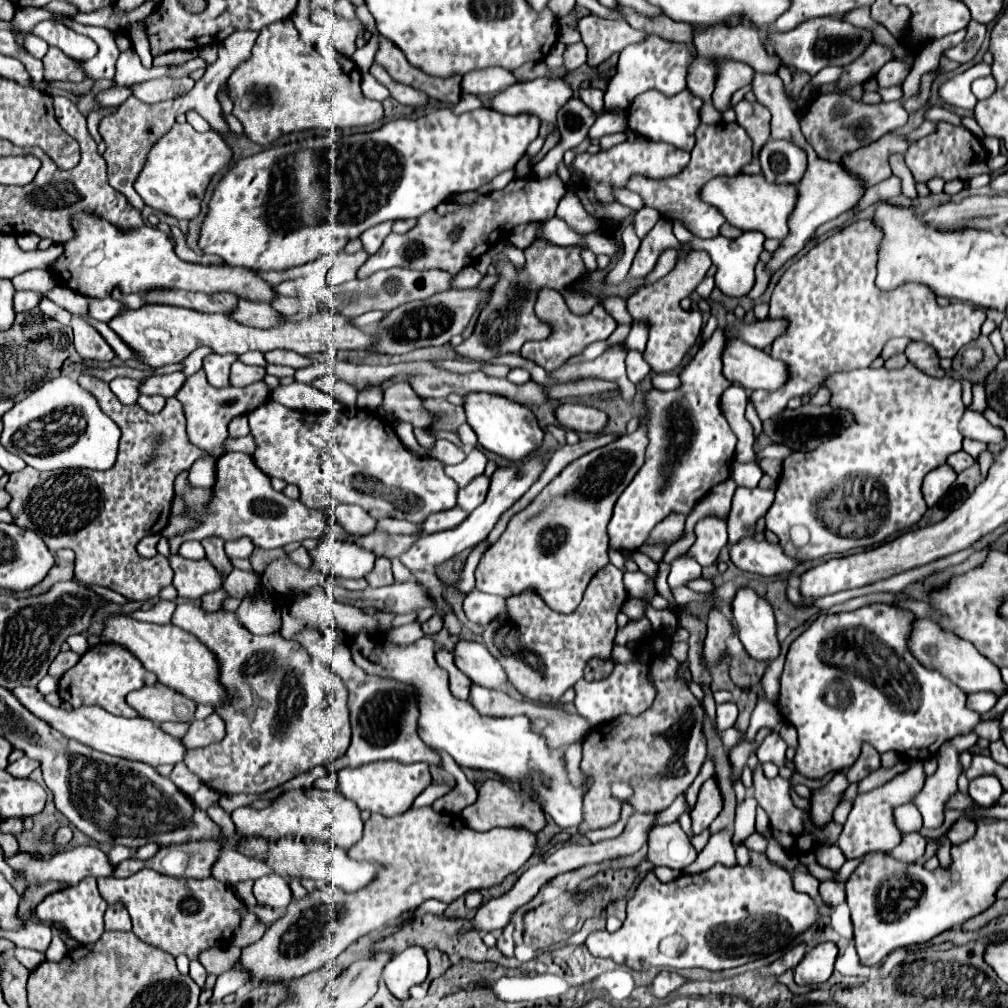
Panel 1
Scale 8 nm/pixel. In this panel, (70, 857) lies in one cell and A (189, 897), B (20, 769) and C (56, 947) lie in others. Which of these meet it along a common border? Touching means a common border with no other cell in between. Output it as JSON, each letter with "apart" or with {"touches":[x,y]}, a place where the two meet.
{"A":{"touches":[104,876]},"B":"apart","C":"apart"}

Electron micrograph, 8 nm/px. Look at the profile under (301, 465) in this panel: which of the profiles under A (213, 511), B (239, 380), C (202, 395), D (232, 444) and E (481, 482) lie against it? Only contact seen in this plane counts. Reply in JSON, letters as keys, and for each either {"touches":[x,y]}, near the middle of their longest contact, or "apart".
{"A":{"touches":[259,467]},"B":"apart","C":{"touches":[257,407]},"D":{"touches":[254,444]},"E":{"touches":[456,496]}}

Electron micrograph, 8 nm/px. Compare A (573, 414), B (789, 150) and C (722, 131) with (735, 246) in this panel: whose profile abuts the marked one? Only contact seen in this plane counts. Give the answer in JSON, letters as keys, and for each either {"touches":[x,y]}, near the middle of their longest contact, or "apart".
{"A":"apart","B":"apart","C":{"touches":[708,238]}}

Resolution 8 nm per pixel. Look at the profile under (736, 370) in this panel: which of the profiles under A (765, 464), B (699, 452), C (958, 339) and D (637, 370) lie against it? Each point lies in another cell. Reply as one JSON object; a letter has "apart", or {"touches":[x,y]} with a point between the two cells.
{"A":"apart","B":{"touches":[721,362]},"C":{"touches":[783,383]},"D":"apart"}

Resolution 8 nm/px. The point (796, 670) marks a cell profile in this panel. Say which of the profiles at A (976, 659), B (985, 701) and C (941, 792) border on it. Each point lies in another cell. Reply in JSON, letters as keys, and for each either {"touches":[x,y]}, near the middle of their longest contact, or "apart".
{"A":{"touches":[926,666]},"B":{"touches":[971,709]},"C":{"touches":[951,739]}}

